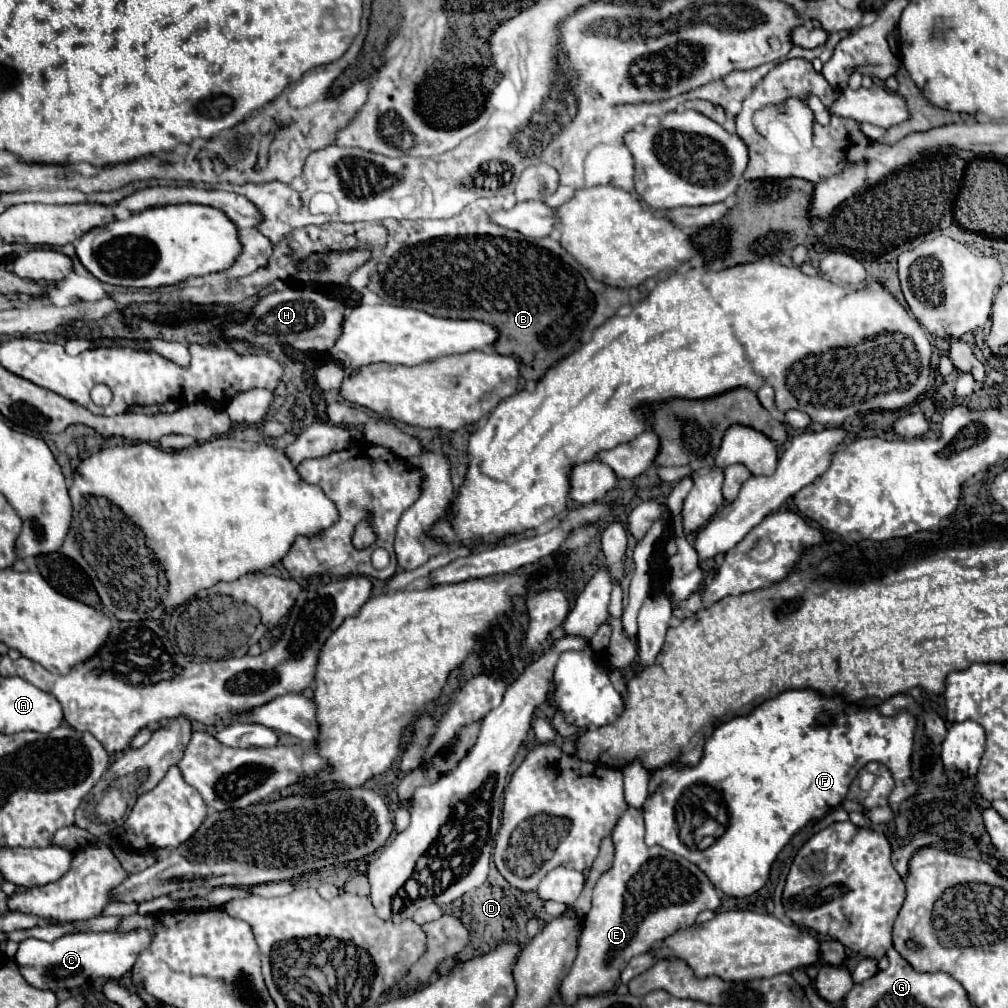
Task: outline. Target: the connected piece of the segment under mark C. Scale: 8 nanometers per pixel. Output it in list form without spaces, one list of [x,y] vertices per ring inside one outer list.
[[[103,931],[103,933],[73,933],[55,941],[25,939],[19,943],[13,961],[17,963],[23,979],[37,989],[77,989],[89,979],[115,979],[127,975],[143,947],[151,943],[149,931]]]

